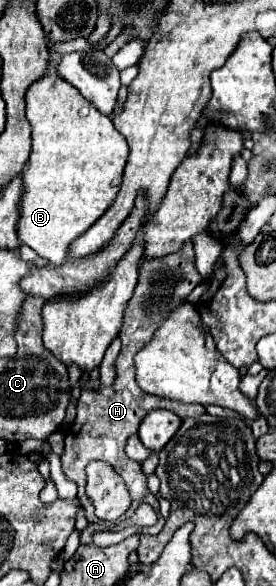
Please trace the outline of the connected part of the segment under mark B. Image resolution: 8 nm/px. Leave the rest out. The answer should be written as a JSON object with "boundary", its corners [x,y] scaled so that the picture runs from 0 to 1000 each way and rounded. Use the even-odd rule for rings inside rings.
{"boundary":[[[185,114],[156,135],[112,145],[98,155],[98,206],[112,213],[112,265],[98,275],[83,302],[83,333],[69,346],[69,377],[62,377],[62,404],[76,415],[105,418],[141,439],[170,442],[192,456],[214,456],[250,432],[250,418],[308,398],[417,343],[417,333],[438,316],[446,285],[460,278],[467,251],[453,234],[409,217],[409,206],[359,193],[337,179],[315,179],[286,155],[243,138],[214,138],[199,131],[199,118]]]}

